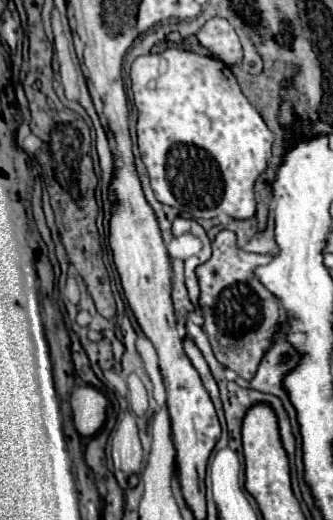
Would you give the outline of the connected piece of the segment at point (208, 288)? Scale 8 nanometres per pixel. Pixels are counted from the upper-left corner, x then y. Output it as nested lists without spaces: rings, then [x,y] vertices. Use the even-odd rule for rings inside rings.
[[[221,230],[213,240],[213,256],[195,270],[201,288],[199,306],[205,316],[203,330],[213,346],[213,352],[225,368],[231,368],[245,380],[255,376],[259,360],[267,352],[277,324],[283,320],[283,306],[279,298],[273,296],[253,274],[259,264],[269,264],[271,260],[273,254],[251,254],[241,250],[237,246],[235,232]],[[223,290],[233,290],[235,300],[231,304],[223,306],[218,300]]]

